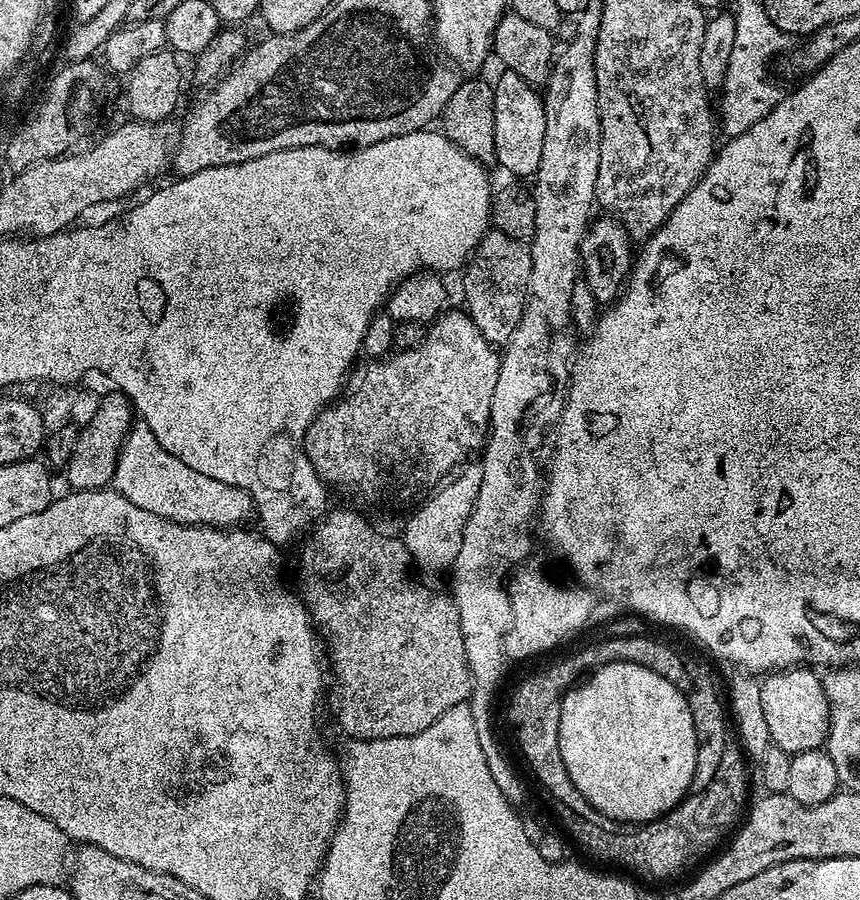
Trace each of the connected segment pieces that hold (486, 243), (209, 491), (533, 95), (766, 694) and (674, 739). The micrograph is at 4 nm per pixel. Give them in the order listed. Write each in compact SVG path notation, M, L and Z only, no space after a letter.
M495 230L485 232L480 244L472 253L472 259L462 272L464 300L468 303L466 311L472 317L474 326L478 326L478 330L486 338L486 342L493 346L507 344L508 339L514 334L524 309L524 291L529 274L527 267L519 268L521 245L516 242L504 242L500 248L500 243L502 237L499 232Z
M142 422L133 423L120 449L120 457L116 460L115 491L121 492L134 506L142 506L142 510L150 510L150 514L158 514L164 520L172 520L176 524L199 524L221 530L231 530L245 523L244 519L254 512L250 494L238 486L226 486L226 482L218 482L218 478L206 478L206 474L198 474L198 470L190 470L186 462L178 462L174 454L162 450L158 446L158 438Z
M504 70L494 80L494 150L496 164L506 171L513 172L513 177L535 177L542 162L542 146L546 134L546 114L544 113L543 95L518 74Z
M797 666L765 675L760 680L762 711L766 717L766 727L770 729L770 738L775 747L789 754L814 750L821 747L828 738L828 699L824 693L824 681L812 672L815 671L811 667Z
M610 662L608 665L603 665L593 671L588 679L590 680L586 684L581 683L578 687L565 693L564 700L561 702L558 744L561 746L562 761L565 762L566 770L570 774L570 778L573 779L573 786L581 791L581 794L594 810L624 826L641 826L668 815L672 808L688 796L694 778L696 740L694 718L688 705L689 697L680 692L673 682L662 678L654 670L648 670L645 666L636 665L634 662Z

